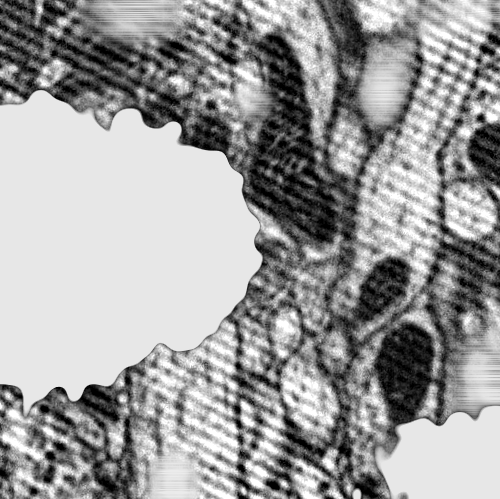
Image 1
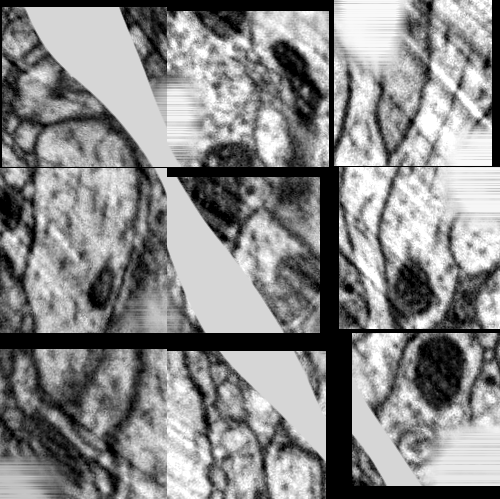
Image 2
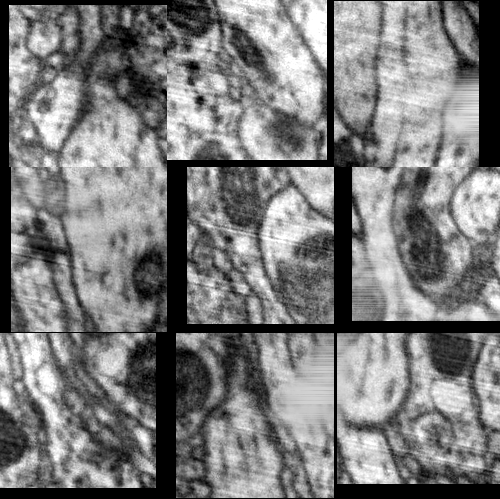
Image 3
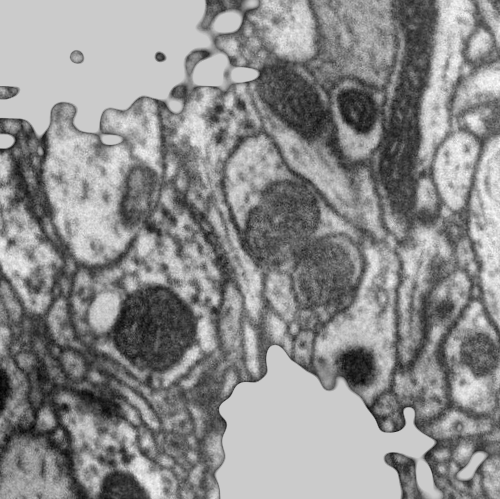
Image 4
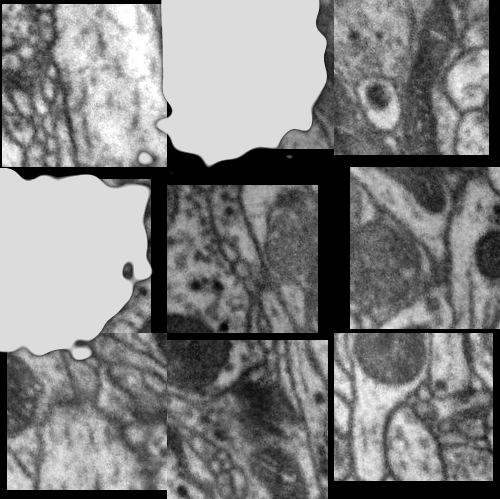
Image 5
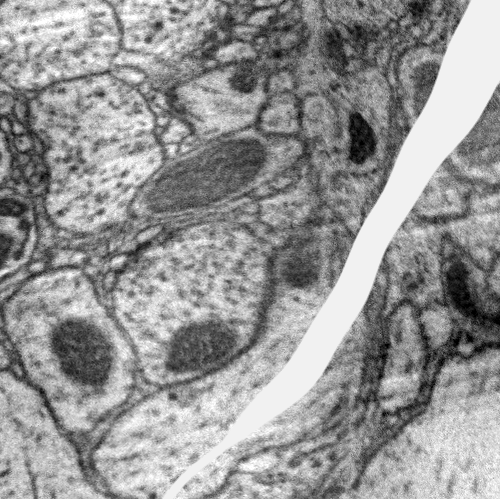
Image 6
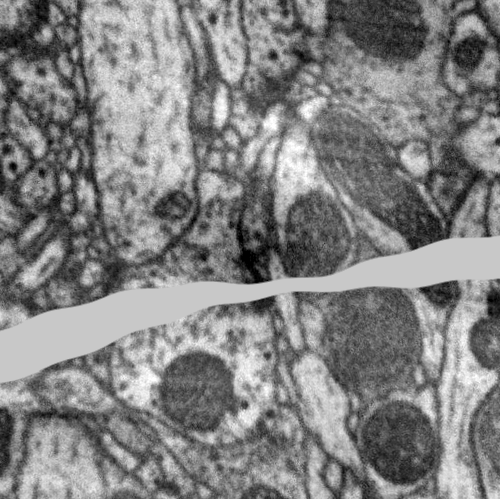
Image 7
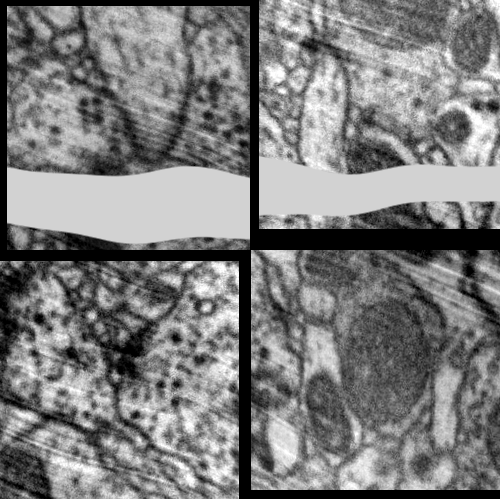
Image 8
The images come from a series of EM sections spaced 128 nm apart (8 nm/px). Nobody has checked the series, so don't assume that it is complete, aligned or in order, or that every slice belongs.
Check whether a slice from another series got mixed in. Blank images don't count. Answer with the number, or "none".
6

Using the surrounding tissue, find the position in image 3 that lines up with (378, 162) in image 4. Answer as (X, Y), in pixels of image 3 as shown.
(408, 198)

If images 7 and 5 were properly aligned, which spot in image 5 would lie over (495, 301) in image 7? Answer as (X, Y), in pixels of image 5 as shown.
(499, 212)

